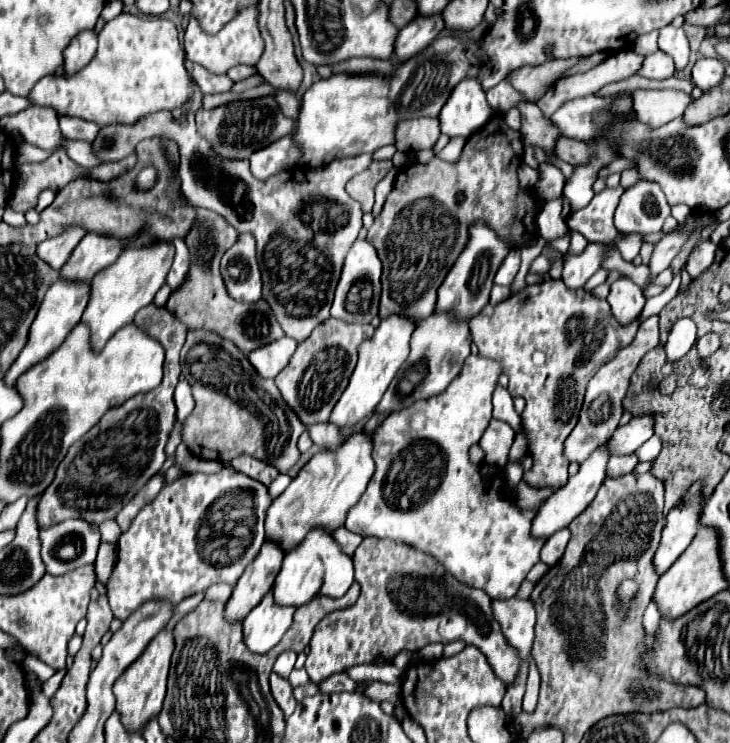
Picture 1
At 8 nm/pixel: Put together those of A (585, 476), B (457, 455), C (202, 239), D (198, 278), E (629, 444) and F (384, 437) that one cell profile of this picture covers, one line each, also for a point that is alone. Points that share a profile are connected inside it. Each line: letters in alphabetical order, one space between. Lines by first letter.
A
B F
C D
E

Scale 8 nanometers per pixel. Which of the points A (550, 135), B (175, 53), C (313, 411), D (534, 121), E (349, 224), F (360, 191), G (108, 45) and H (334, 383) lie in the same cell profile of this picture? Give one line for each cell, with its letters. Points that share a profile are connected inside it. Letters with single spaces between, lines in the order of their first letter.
A D
B G
C H
E
F

